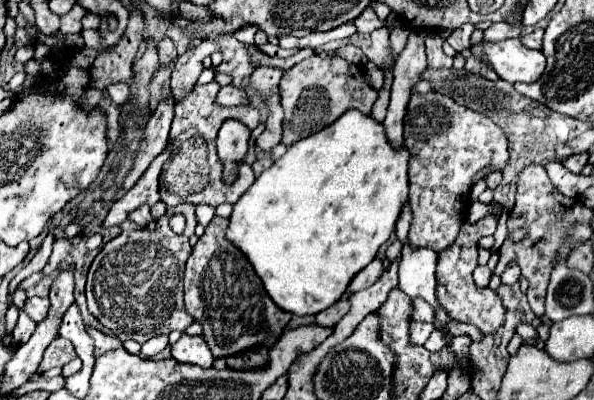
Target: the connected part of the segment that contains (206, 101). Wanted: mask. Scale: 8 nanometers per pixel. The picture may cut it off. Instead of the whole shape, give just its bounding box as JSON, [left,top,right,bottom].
[169,82,261,150]

